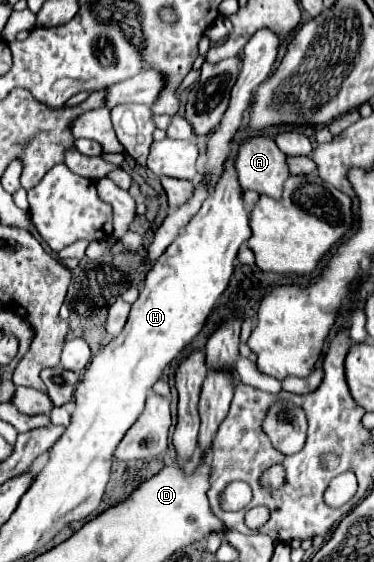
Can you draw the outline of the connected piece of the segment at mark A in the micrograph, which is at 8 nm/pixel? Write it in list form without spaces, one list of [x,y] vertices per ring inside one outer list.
[[[267,135],[249,137],[239,145],[235,169],[243,189],[253,189],[273,199],[281,197],[283,181],[289,177],[285,153]]]

